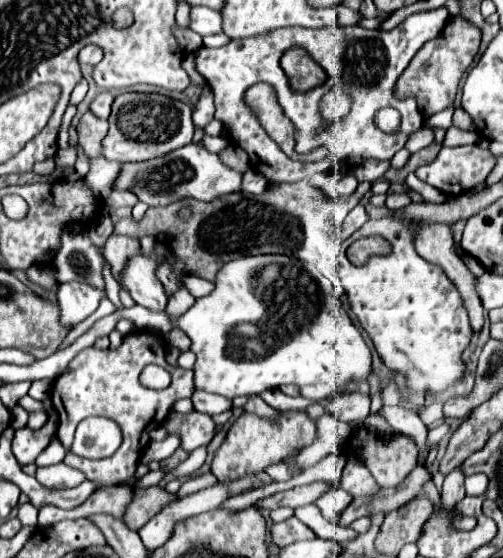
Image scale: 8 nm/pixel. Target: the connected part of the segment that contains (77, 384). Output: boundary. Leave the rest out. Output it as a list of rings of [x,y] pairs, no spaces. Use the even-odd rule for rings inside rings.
[[[129,332],[123,336],[123,342],[119,348],[99,350],[95,346],[89,346],[89,348],[81,350],[69,362],[69,366],[53,382],[53,388],[51,388],[51,402],[59,416],[57,438],[67,450],[65,460],[63,460],[67,466],[81,470],[89,480],[103,482],[105,486],[121,484],[135,474],[135,468],[137,468],[139,456],[141,456],[141,448],[149,442],[151,426],[159,426],[165,420],[165,416],[169,414],[175,400],[191,398],[191,394],[193,394],[193,372],[169,366],[165,360],[165,354],[167,354],[167,342],[159,334]],[[145,364],[157,364],[157,366],[165,368],[171,374],[171,384],[163,390],[151,390],[151,388],[141,386],[139,370]],[[89,416],[105,416],[119,424],[123,442],[113,456],[101,458],[101,460],[87,460],[87,458],[75,456],[71,452],[75,428],[83,418],[89,418]]]

